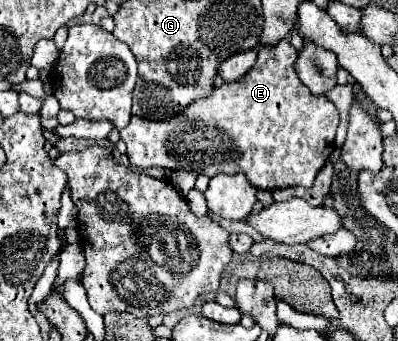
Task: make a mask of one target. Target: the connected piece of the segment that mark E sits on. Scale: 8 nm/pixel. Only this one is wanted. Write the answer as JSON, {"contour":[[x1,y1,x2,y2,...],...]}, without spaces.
{"contour":[[282,39,276,47,260,47,258,51,258,59,254,63,254,67,248,71,248,75,244,75,240,81,226,81,220,87,214,87,212,95,200,101,194,101,192,105,188,105,188,109,184,109,184,113,176,113,176,117,164,119,164,121,150,121,150,119,142,119,142,117,132,117,130,125,126,129,120,131,120,139,126,143,128,147,128,159,130,165,136,165,140,169,148,169,148,167,162,167,168,171,196,171,198,175,206,175,206,177,214,177,218,173,244,173,248,177,248,181,256,187,256,189,264,189,264,191,274,191,274,189,284,189,284,187,312,187,318,171,324,167,324,163,328,161,332,149,334,149,334,135,336,135,336,127,340,123,340,113,336,109,336,105,326,99,324,95,314,95,310,93,304,83,298,79,296,71,294,71,294,61,296,61,298,53,296,49]]}

